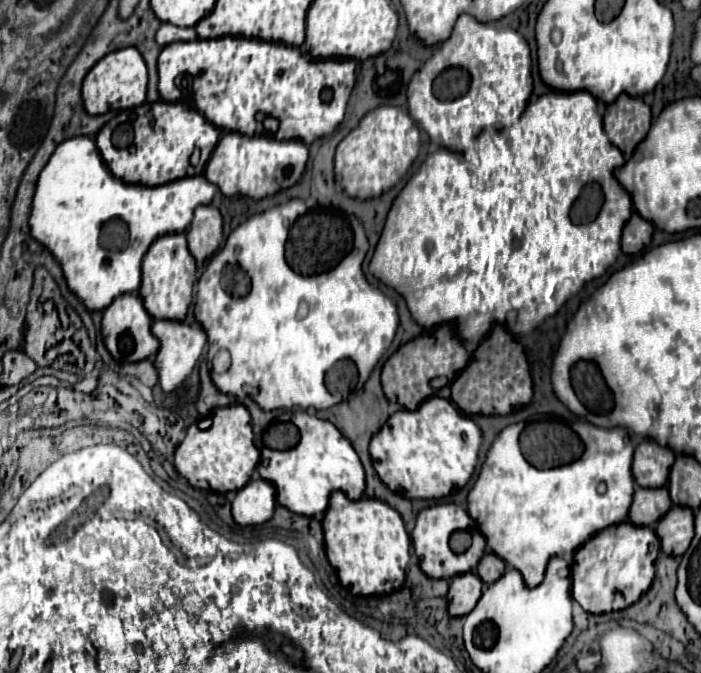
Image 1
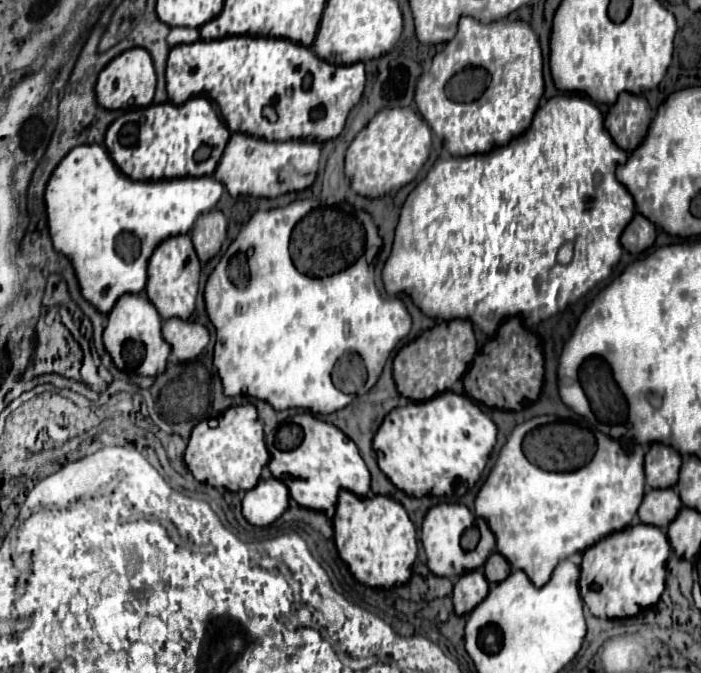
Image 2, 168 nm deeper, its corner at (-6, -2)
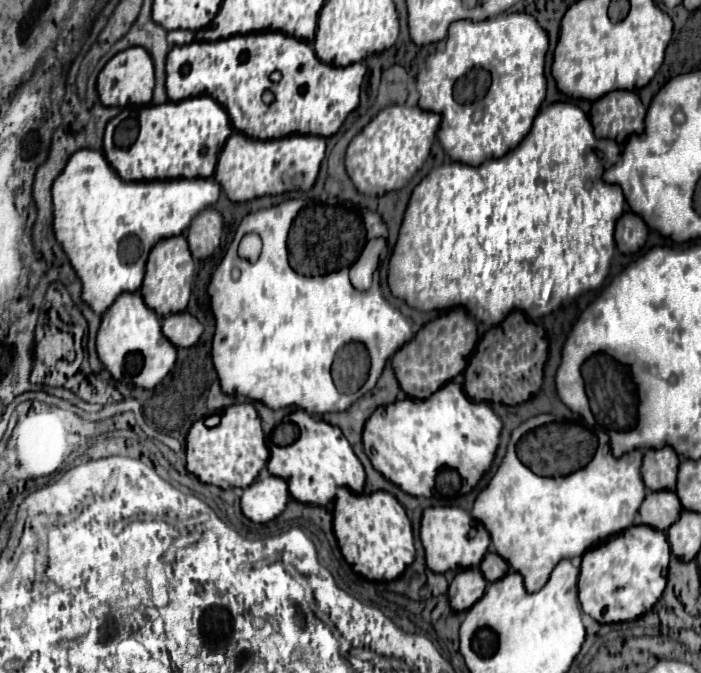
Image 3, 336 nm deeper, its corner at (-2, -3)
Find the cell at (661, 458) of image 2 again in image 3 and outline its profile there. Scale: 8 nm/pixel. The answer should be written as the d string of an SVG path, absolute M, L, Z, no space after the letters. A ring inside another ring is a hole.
M664 446L660 450L646 450L642 462L642 480L648 490L674 490L678 472L678 454Z

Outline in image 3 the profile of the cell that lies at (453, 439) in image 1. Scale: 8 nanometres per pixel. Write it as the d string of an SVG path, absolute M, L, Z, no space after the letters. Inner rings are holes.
M456 382L444 384L426 400L406 398L380 406L364 426L364 452L374 468L390 482L412 496L432 496L438 470L448 466L458 470L468 486L476 486L490 468L502 422L486 402L470 400Z

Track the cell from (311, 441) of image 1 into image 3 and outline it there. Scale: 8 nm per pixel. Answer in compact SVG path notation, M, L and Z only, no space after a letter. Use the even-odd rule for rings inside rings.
M296 410L288 422L276 426L270 434L268 448L270 460L268 470L272 476L286 480L290 496L302 504L328 506L334 502L336 488L344 486L356 494L364 488L364 466L352 452L352 446L344 438L338 426L332 426L322 420L314 420L308 412Z

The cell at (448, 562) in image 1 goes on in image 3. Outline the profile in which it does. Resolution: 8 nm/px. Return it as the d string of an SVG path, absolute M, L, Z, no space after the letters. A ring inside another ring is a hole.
M458 506L426 508L424 514L422 514L422 524L420 524L420 540L422 540L422 546L426 550L426 566L432 572L438 572L438 574L460 572L464 568L478 566L480 560L484 558L486 550L488 550L488 544L490 544L490 536L486 532L486 528L480 522L476 524L474 518L470 518ZM472 528L478 532L478 540L476 538L468 538Z

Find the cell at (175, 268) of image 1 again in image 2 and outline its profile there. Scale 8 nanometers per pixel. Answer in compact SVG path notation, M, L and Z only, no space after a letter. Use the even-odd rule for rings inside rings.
M176 235L160 243L148 261L148 285L146 295L162 315L162 319L178 317L188 319L194 311L196 293L198 293L198 279L200 279L200 263L196 251L192 247L190 235Z

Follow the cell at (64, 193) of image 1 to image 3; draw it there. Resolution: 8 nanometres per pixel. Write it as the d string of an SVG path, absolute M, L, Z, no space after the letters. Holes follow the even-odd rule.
M78 150L74 152L60 176L52 186L54 196L54 236L62 250L68 254L78 278L82 280L82 298L96 312L104 314L110 304L124 292L136 292L142 286L144 266L148 252L156 242L168 236L182 234L192 218L204 208L212 206L220 196L220 184L214 178L180 178L180 180L156 180L156 182L126 182L108 164L98 150Z

